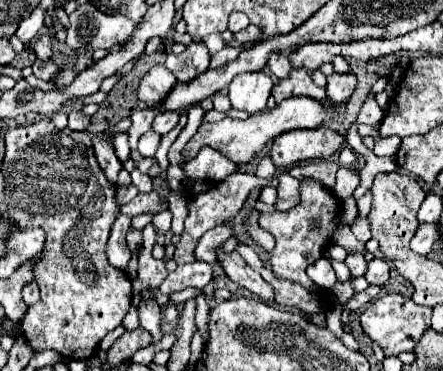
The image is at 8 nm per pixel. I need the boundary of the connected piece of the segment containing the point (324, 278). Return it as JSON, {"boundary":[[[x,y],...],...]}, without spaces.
{"boundary":[[[319,259],[319,261],[311,263],[311,265],[307,267],[307,277],[309,277],[319,289],[331,289],[331,287],[335,285],[335,281],[337,281],[335,271],[333,271],[329,259]]]}

